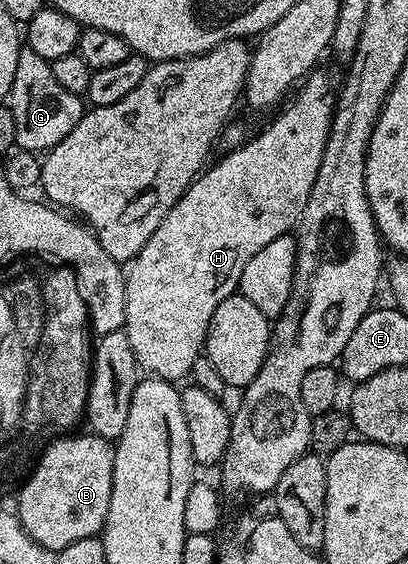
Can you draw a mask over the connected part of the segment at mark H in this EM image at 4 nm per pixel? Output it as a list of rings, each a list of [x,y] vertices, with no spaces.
[[[312,72],[298,86],[299,94],[292,96],[278,110],[275,121],[269,122],[252,141],[251,138],[244,140],[242,145],[227,151],[231,153],[225,154],[216,165],[208,164],[200,172],[130,262],[125,273],[125,332],[144,374],[172,383],[186,378],[195,360],[204,352],[209,319],[213,319],[217,303],[238,290],[245,263],[249,263],[265,243],[288,236],[298,226],[317,179],[317,167],[321,167],[321,155],[331,130],[331,115],[335,111],[333,85],[331,89],[330,79],[319,72]]]

